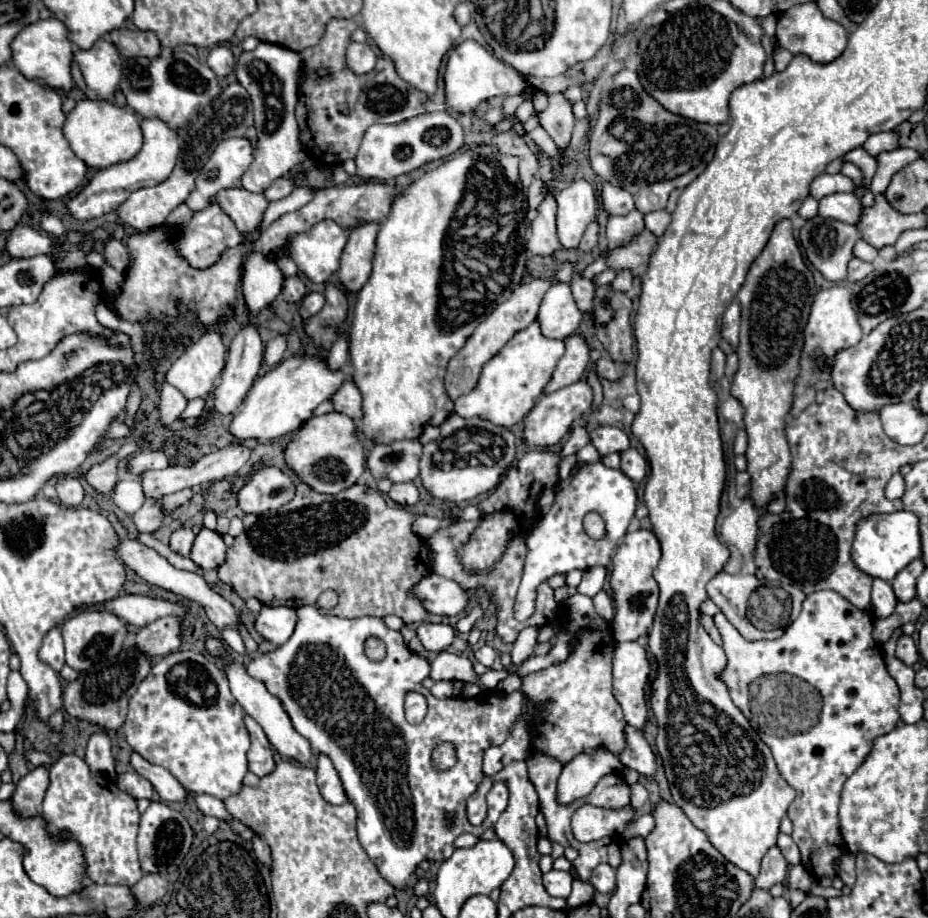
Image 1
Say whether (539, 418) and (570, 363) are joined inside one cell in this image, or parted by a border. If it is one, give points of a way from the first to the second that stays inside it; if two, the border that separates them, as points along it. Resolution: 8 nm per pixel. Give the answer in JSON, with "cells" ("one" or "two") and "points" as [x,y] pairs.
{"cells":"two","points":[[541,396],[554,393],[554,391],[572,385],[572,383],[576,383],[576,381],[586,377]]}

